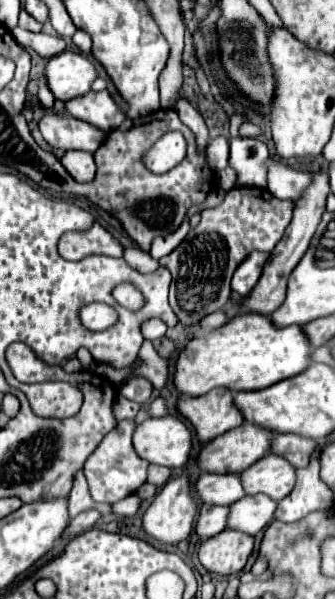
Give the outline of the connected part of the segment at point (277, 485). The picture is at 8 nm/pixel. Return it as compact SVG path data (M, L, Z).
M269 453L243 471L241 481L247 495L265 493L271 499L281 501L295 487L295 467L287 459L281 459L281 455Z

